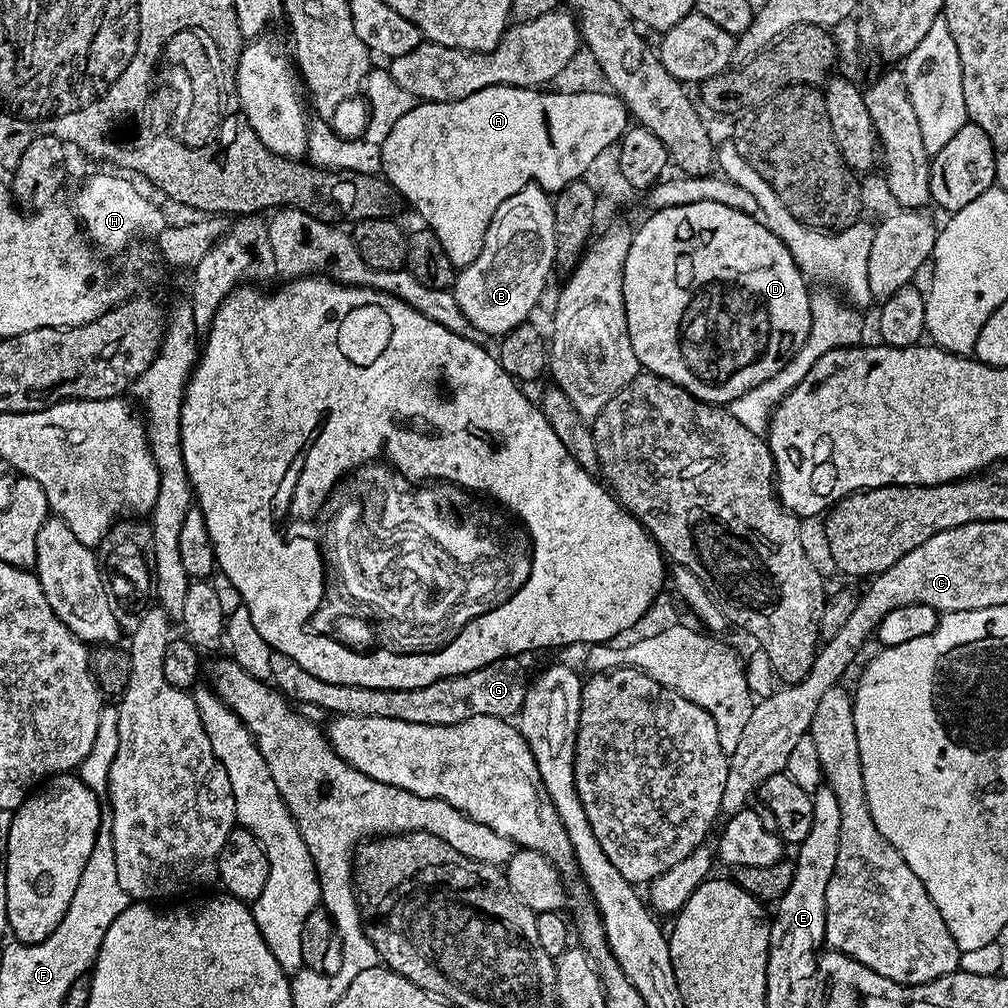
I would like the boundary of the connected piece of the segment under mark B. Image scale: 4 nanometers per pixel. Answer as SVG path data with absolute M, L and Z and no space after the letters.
M527 184L506 198L486 230L482 254L456 273L454 295L462 314L485 337L503 338L525 323L544 296L548 275L556 264L553 197L536 184Z

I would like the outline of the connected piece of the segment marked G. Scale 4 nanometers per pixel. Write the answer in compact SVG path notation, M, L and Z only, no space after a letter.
M281 652L270 654L271 683L297 705L309 704L327 714L361 716L362 718L394 718L398 722L418 722L422 726L450 726L475 716L502 716L512 718L519 713L528 693L530 675L524 669L523 659L504 656L473 672L442 678L430 686L417 688L371 688L346 686L338 682L322 682L314 678L294 658Z

